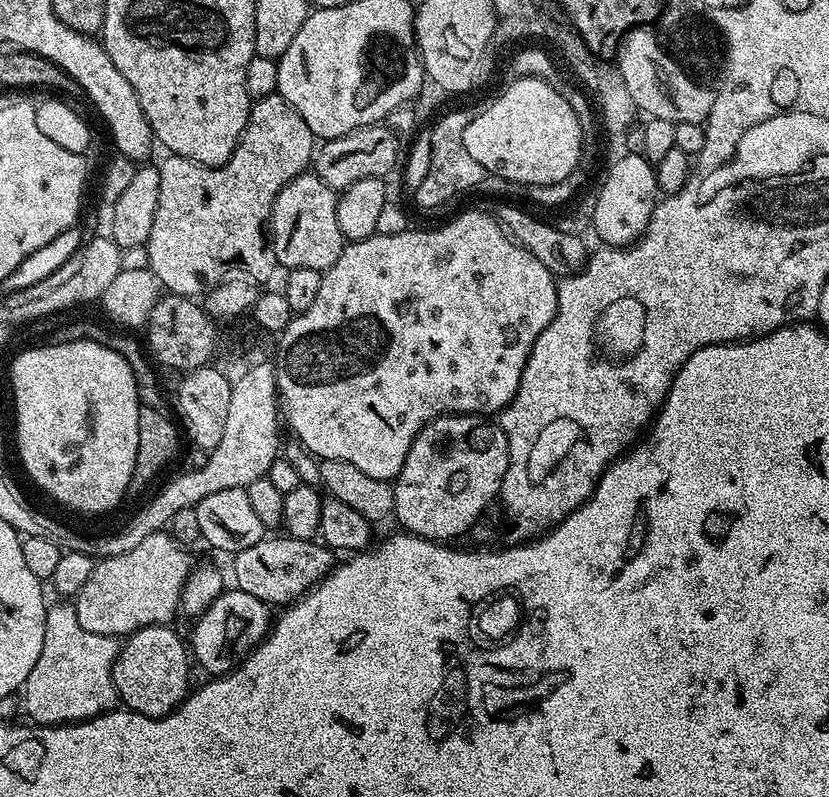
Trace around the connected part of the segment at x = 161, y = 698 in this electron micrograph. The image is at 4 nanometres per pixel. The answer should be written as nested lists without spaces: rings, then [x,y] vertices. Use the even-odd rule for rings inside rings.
[[[151,624],[145,628],[139,628],[131,636],[123,641],[120,652],[116,655],[116,661],[112,667],[112,681],[116,687],[119,703],[129,712],[141,712],[144,716],[168,716],[184,701],[184,697],[190,691],[188,685],[188,660],[190,664],[190,652],[180,641],[178,633],[168,624]]]

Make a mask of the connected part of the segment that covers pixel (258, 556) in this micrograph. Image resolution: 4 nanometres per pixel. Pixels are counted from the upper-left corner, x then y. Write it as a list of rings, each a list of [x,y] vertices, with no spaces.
[[[287,534],[276,535],[280,536],[273,540],[265,538],[247,550],[235,553],[231,557],[232,576],[239,591],[254,594],[254,598],[269,606],[287,606],[300,599],[308,589],[315,588],[321,578],[333,571],[334,552],[320,542],[296,540]]]

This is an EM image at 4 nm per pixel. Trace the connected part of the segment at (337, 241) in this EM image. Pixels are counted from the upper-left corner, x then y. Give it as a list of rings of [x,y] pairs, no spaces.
[[[312,170],[295,176],[280,191],[272,207],[270,239],[276,263],[281,269],[318,270],[323,274],[338,262],[346,241],[342,230],[338,230],[337,199],[334,189],[326,186],[326,182]]]

